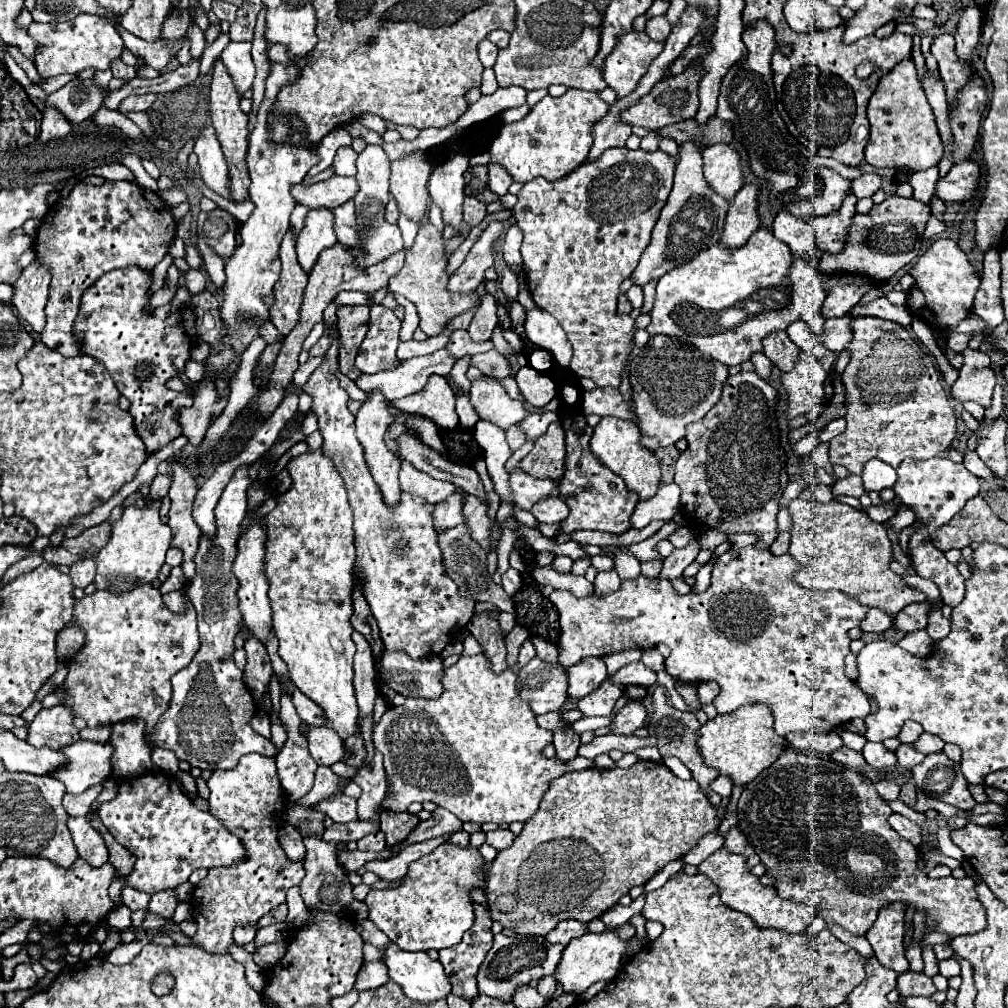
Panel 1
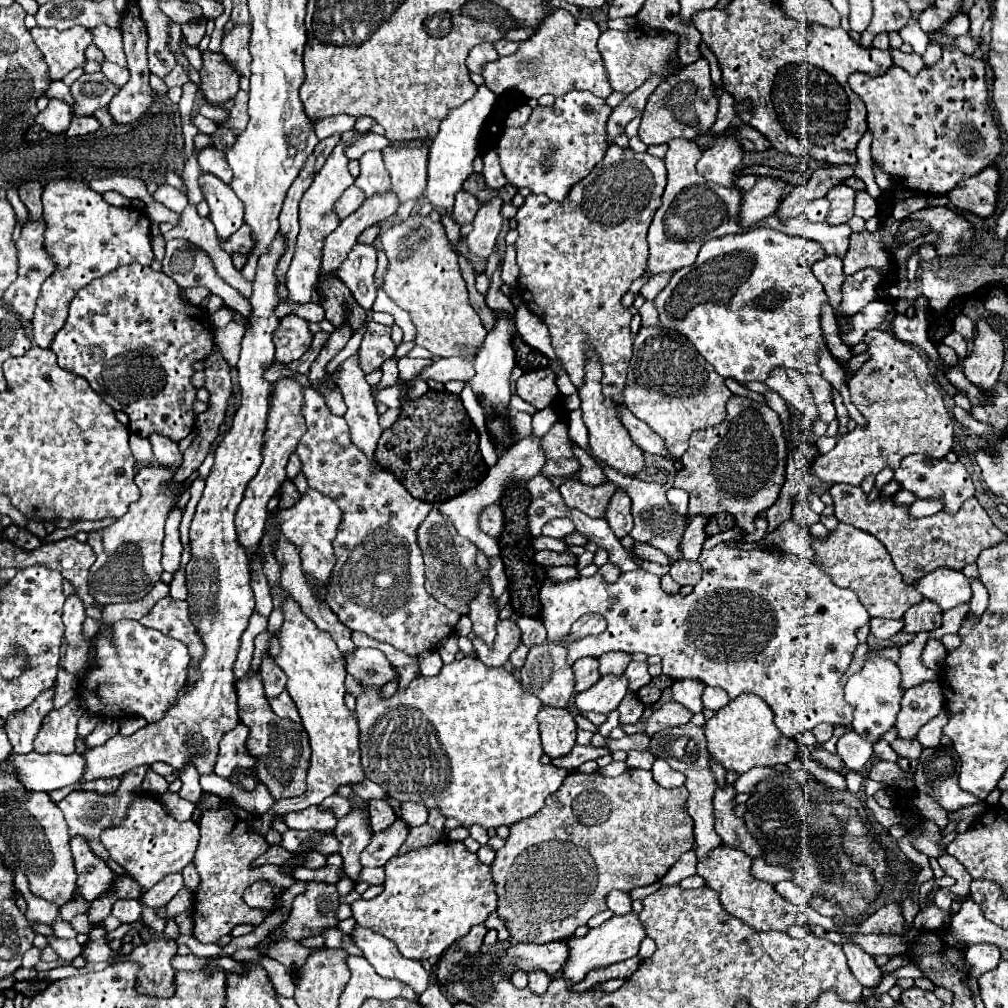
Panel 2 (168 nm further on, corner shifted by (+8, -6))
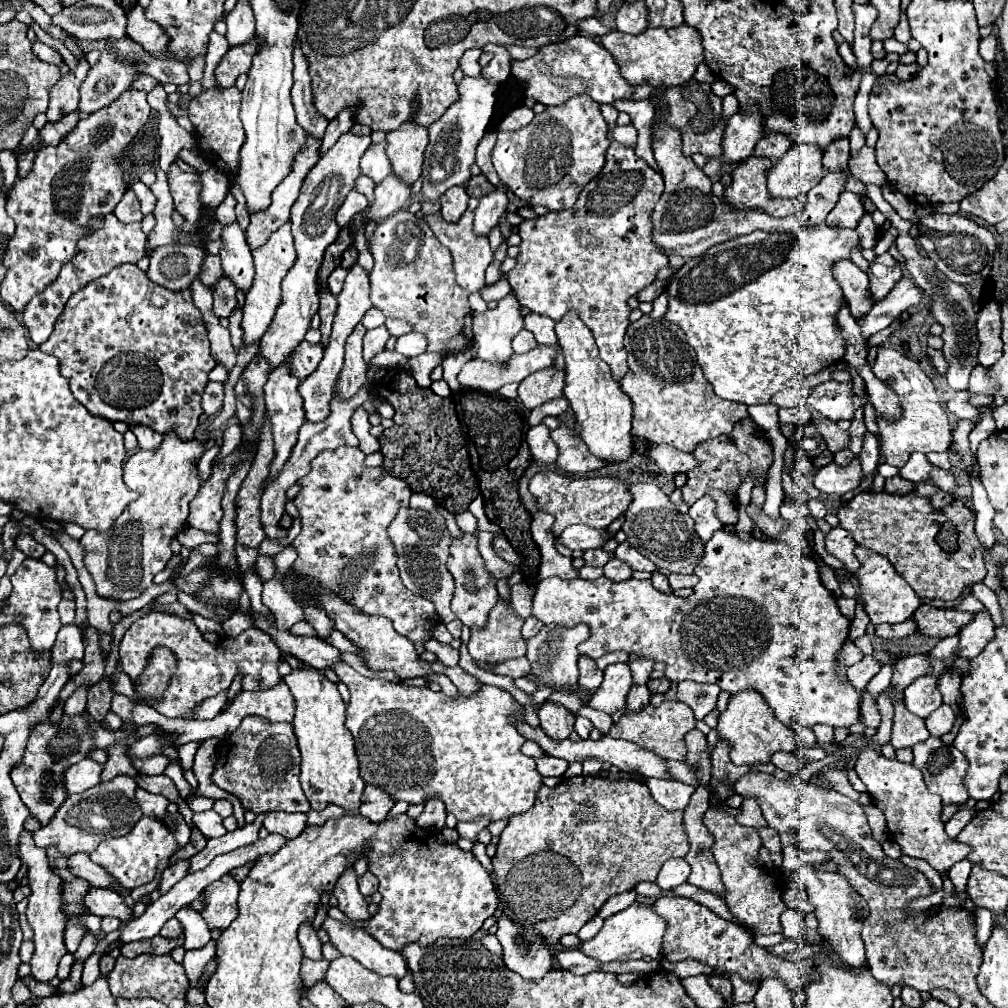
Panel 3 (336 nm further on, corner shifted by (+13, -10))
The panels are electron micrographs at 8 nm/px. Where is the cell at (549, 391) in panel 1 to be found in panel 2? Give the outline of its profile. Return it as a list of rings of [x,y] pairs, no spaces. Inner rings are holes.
[[[551,368],[543,370],[533,370],[525,372],[517,382],[515,382],[517,394],[537,410],[543,410],[551,406],[551,402],[557,398],[559,390],[555,384],[555,374]]]

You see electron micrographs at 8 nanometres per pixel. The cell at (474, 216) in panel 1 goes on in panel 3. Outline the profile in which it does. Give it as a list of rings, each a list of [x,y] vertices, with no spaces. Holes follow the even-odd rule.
[[[456,186],[456,188],[450,188],[442,198],[440,198],[440,212],[442,212],[442,218],[446,222],[456,222],[460,220],[460,216],[464,214],[464,210],[468,208],[468,194],[466,194],[466,188],[464,186]]]

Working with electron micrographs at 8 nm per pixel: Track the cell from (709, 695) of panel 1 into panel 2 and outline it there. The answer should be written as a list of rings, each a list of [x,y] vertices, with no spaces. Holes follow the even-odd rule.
[[[705,688],[701,700],[703,700],[703,706],[705,706],[705,708],[715,710],[715,712],[717,712],[719,708],[723,708],[723,706],[729,704],[729,696],[727,696],[727,692],[721,690],[721,688]]]

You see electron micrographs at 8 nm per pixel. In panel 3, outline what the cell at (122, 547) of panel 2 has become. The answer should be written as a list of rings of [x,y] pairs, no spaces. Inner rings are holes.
[[[174,432],[164,434],[164,440],[160,448],[148,452],[148,450],[136,450],[128,462],[124,464],[124,482],[130,490],[138,492],[138,498],[124,508],[124,512],[118,516],[114,526],[106,532],[96,532],[88,530],[82,536],[82,546],[86,548],[84,556],[84,566],[92,574],[96,582],[96,592],[100,596],[114,596],[118,600],[132,600],[138,598],[146,588],[152,586],[152,578],[168,564],[172,558],[170,552],[170,542],[172,538],[184,528],[186,518],[188,518],[188,502],[196,496],[200,488],[200,478],[198,478],[198,458],[200,454],[206,452],[206,446],[198,442],[196,438],[192,440],[180,440]]]

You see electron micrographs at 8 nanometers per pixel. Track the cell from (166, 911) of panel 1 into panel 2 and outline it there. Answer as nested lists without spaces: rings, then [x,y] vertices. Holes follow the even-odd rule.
[[[169,874],[157,886],[147,890],[145,896],[141,896],[141,902],[153,910],[161,910],[181,888],[183,888],[183,876],[181,874]]]

